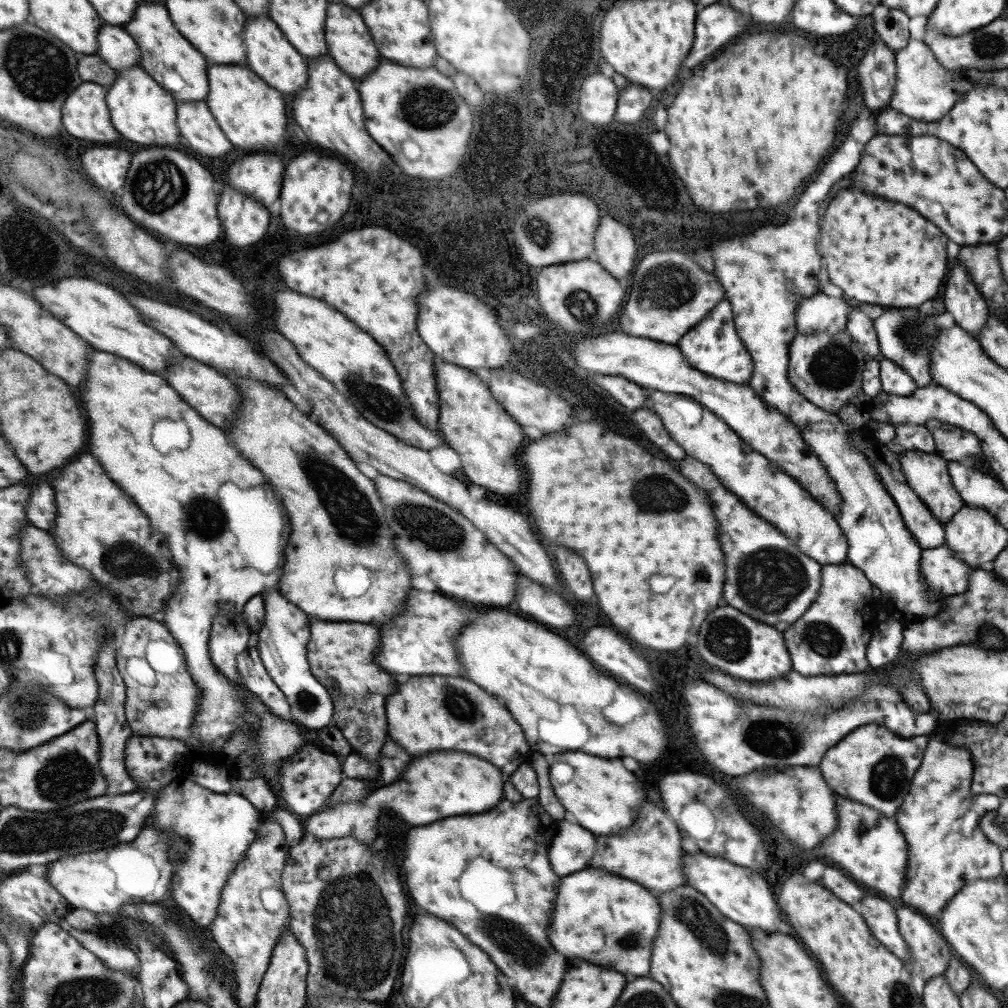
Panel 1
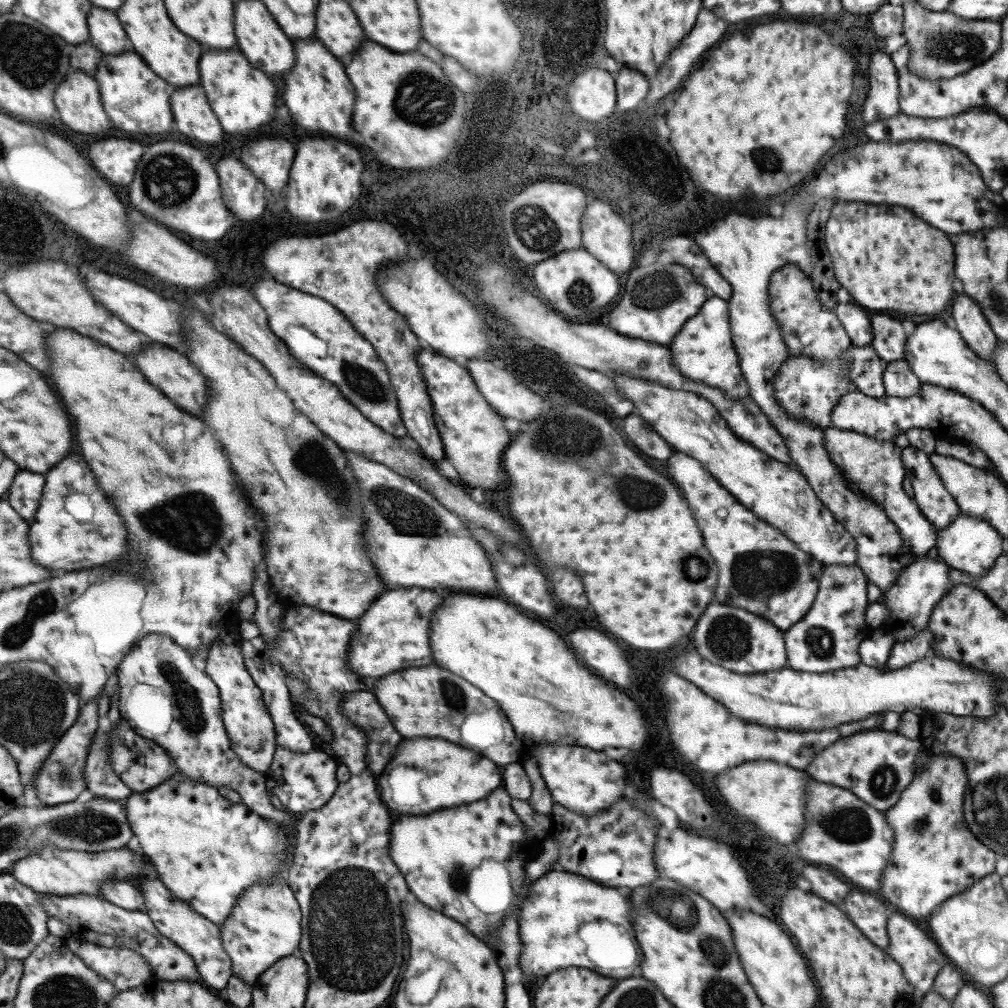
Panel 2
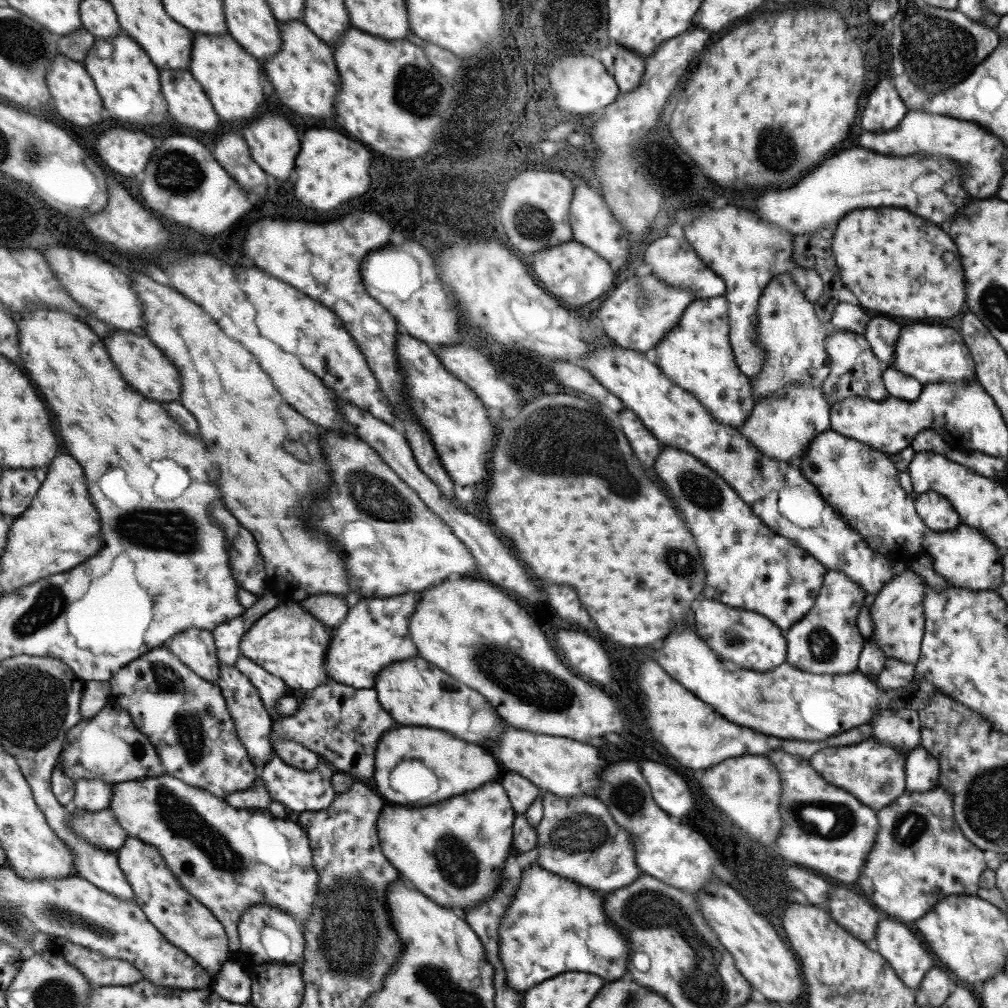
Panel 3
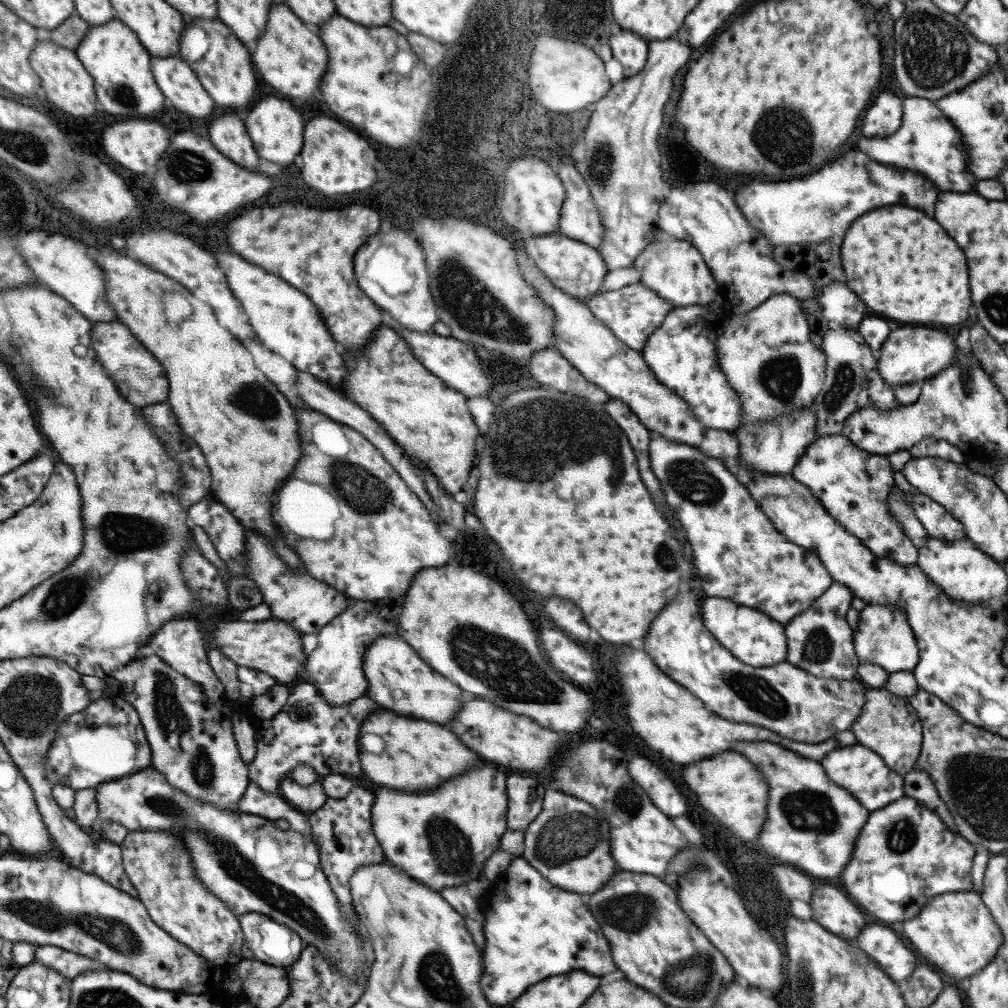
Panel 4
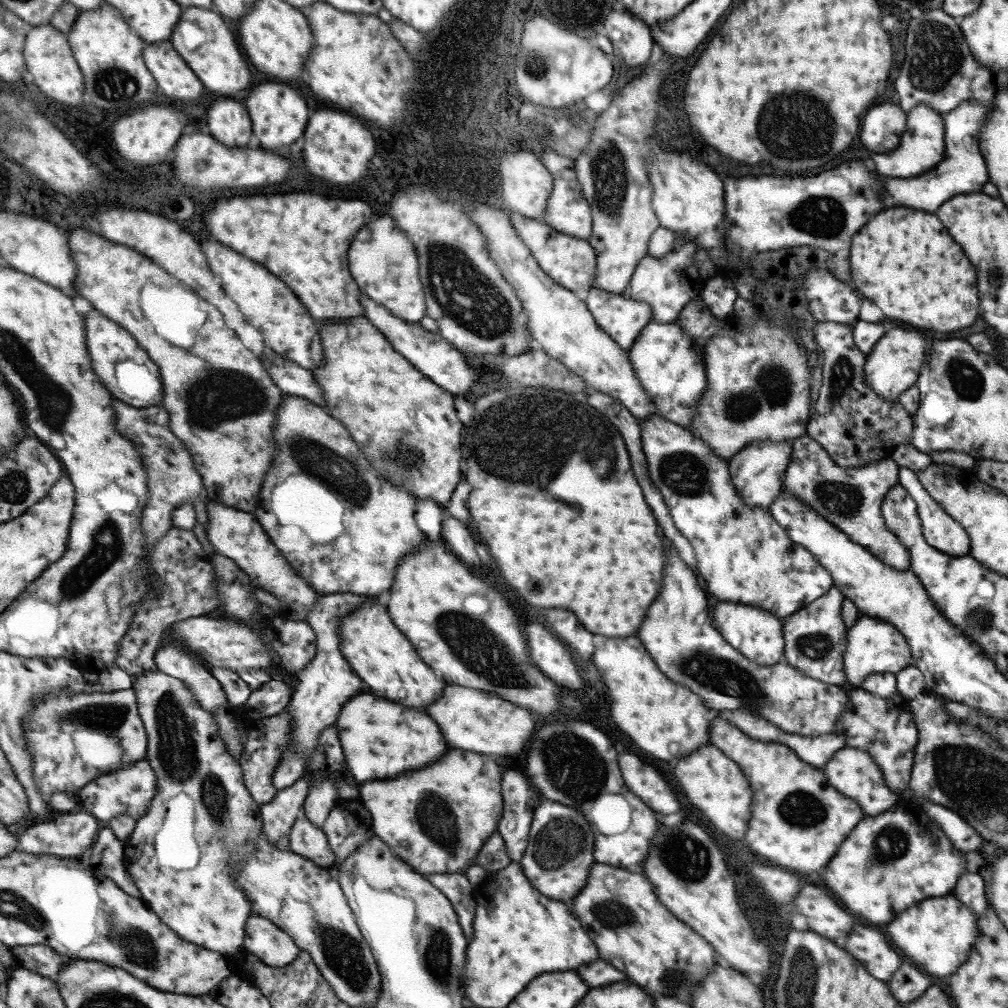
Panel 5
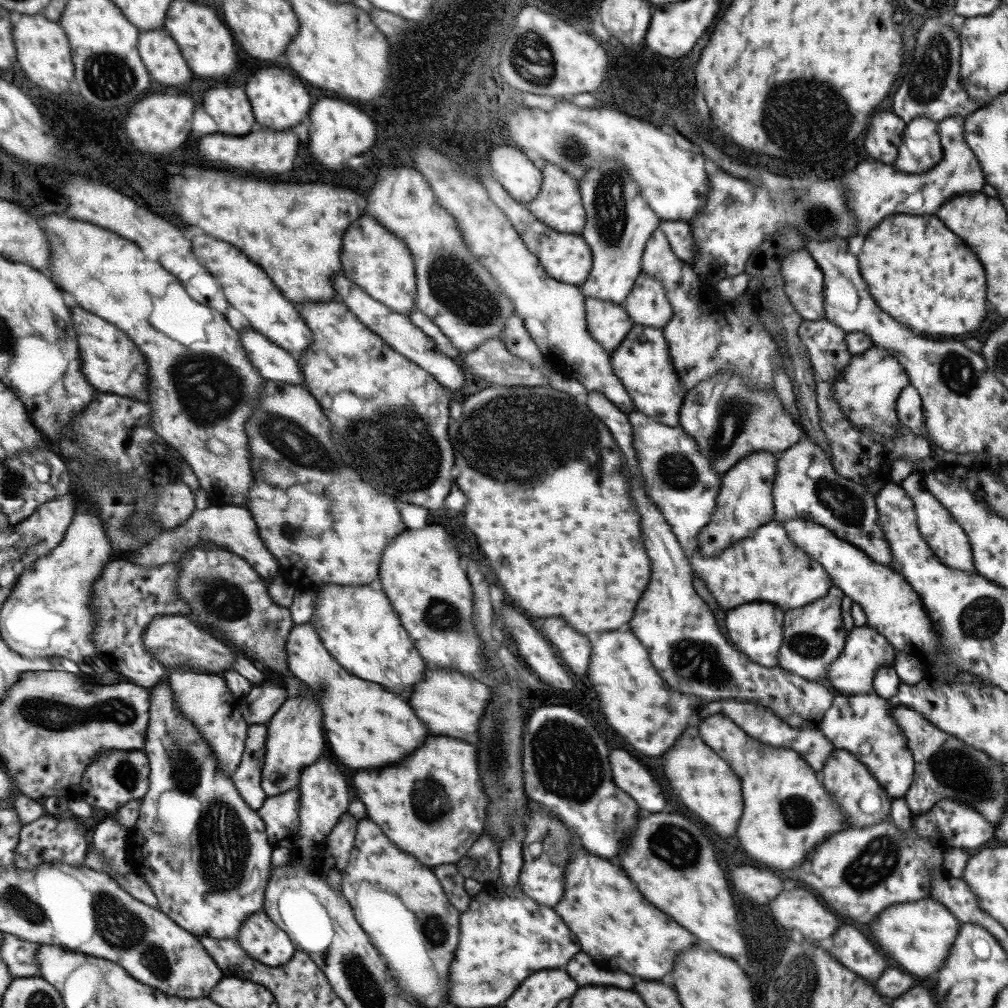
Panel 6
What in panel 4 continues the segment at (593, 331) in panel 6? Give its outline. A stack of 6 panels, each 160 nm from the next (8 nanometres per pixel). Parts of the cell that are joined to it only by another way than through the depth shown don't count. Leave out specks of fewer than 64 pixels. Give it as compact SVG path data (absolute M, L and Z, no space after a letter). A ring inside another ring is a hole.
M640 282L612 291L597 292L591 296L591 300L586 305L591 314L603 323L603 326L606 326L619 342L634 351L641 350L650 332L662 323L664 316L673 308L670 302L659 298Z

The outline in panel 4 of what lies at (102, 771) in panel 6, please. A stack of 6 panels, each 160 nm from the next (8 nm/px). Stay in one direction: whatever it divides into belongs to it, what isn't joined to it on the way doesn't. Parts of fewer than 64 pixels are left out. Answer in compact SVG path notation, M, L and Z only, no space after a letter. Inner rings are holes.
M153 766L142 771L111 782L96 786L98 789L99 822L111 821L121 823L130 831L167 831L183 840L193 857L196 873L203 881L206 889L217 895L223 903L227 903L239 916L258 912L265 914L290 926L304 940L306 946L316 946L324 956L332 956L336 967L350 978L364 974L370 953L364 948L364 941L356 926L344 915L338 896L331 886L330 880L321 864L320 850L313 838L294 828L286 830L275 826L275 819L232 812L217 808L213 804L203 802L189 796L186 792L175 788L167 777Z

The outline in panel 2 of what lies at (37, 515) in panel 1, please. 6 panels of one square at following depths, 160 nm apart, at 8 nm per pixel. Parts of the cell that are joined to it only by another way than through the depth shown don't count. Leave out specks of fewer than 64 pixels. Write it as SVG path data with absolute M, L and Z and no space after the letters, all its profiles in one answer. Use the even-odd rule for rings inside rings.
M20 470L4 498L26 521L32 523L39 511L45 485L46 475Z

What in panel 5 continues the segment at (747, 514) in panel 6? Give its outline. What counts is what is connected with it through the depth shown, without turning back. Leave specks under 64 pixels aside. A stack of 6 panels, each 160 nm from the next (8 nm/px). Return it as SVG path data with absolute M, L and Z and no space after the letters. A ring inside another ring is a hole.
M754 440L726 461L731 484L743 504L769 508L771 501L781 489L783 473L791 456L791 443L791 440L782 440L781 442Z

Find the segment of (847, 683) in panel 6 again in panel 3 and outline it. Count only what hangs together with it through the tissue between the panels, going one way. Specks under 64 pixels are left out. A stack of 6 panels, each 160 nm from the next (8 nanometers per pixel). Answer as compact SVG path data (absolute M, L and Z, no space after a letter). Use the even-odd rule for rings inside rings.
M907 568L884 584L881 591L875 595L868 608L873 621L873 633L867 639L872 640L886 658L895 658L905 664L915 664L918 661L924 630L922 600L925 587L927 584Z

